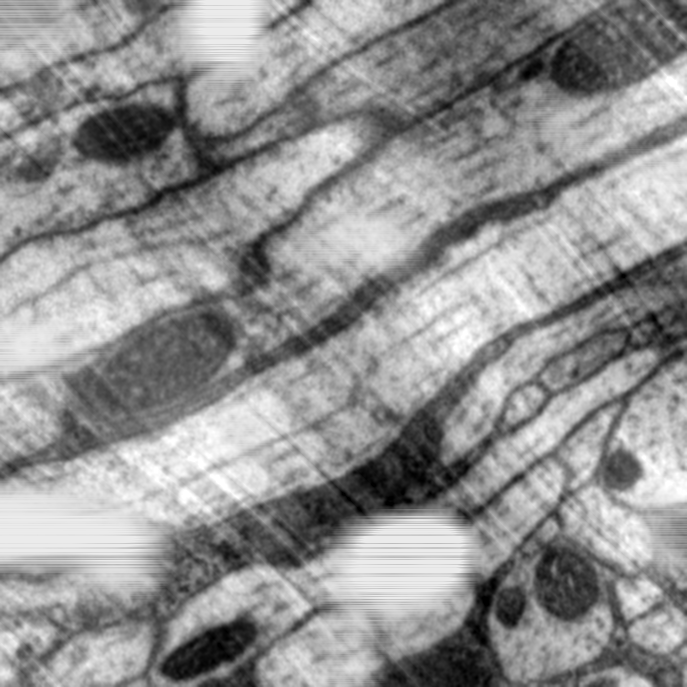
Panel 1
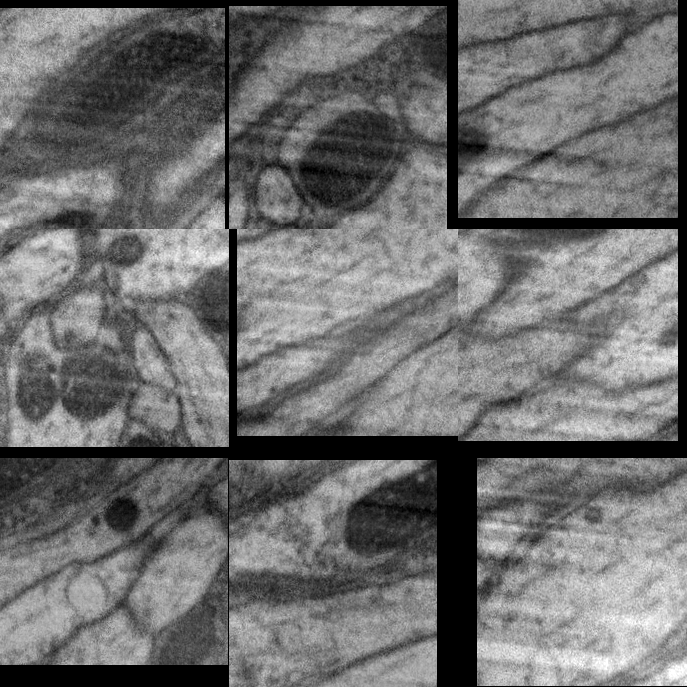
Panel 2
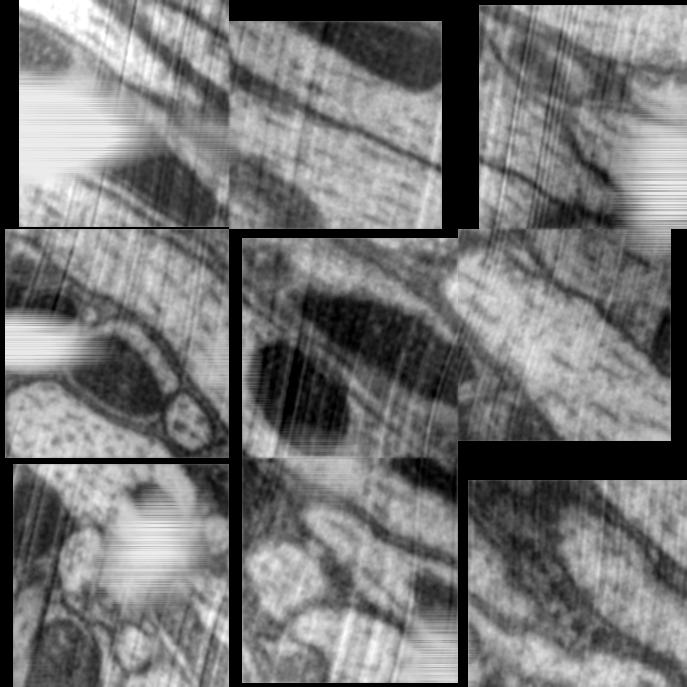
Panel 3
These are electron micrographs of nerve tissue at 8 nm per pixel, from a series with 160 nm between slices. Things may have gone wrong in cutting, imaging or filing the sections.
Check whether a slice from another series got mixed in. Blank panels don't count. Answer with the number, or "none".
none

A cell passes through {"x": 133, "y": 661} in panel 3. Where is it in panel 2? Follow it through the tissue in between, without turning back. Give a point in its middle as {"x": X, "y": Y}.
{"x": 160, "y": 409}

